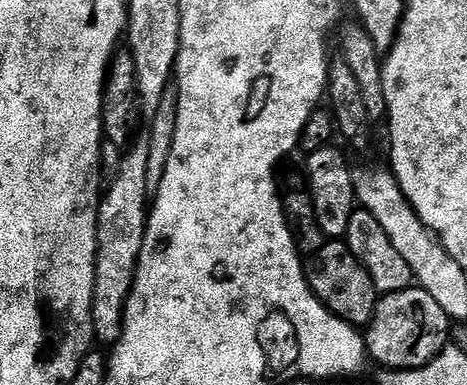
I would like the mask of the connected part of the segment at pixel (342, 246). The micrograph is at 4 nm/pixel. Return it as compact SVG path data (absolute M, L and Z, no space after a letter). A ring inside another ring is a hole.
M331 239L312 257L306 258L305 272L307 282L313 295L335 317L356 327L370 325L375 314L377 294L373 287L373 279L369 279L369 271L353 255L346 240Z

